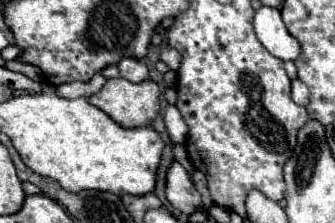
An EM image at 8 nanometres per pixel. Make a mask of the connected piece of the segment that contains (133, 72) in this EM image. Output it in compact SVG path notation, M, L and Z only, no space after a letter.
M122 59L118 61L118 69L120 69L120 75L132 83L140 83L148 79L148 69L138 59Z

